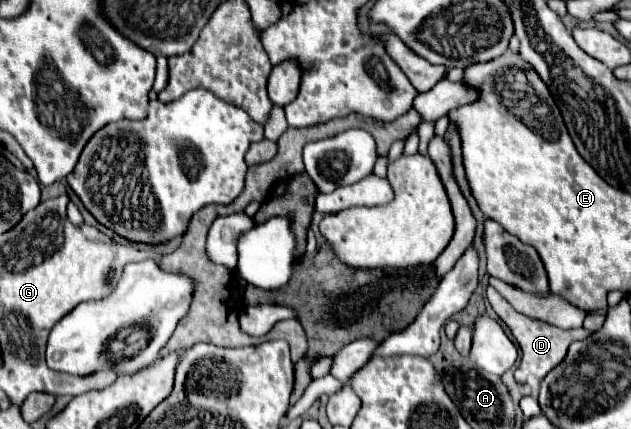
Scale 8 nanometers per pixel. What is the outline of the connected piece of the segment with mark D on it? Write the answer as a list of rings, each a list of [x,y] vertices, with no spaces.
[[[491,285],[487,287],[487,299],[489,299],[491,307],[495,309],[495,313],[497,313],[497,315],[503,319],[503,323],[511,329],[513,337],[517,339],[517,343],[519,343],[519,347],[521,347],[521,363],[519,363],[519,367],[515,369],[515,379],[521,384],[530,386],[533,390],[532,395],[534,396],[537,396],[539,393],[539,383],[543,380],[543,377],[563,361],[563,357],[567,355],[569,345],[571,345],[573,341],[577,341],[577,339],[587,339],[589,335],[593,335],[593,333],[589,333],[589,331],[583,329],[583,327],[581,327],[581,329],[559,329],[559,327],[549,325],[549,323],[545,323],[545,321],[525,317],[523,313],[517,313],[517,311],[507,303],[507,299],[501,297],[501,295],[497,293],[497,289],[491,287]]]

